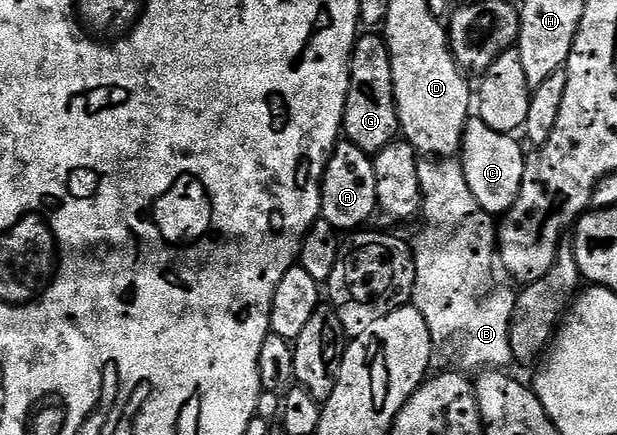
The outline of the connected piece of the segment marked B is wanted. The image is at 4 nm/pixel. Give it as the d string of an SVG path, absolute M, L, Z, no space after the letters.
M420 159L417 178L421 178L423 195L423 233L413 240L413 306L425 318L432 341L452 340L469 367L506 369L506 364L512 363L509 334L516 293L507 288L487 292L491 288L491 271L497 268L496 221L473 198L458 159Z

